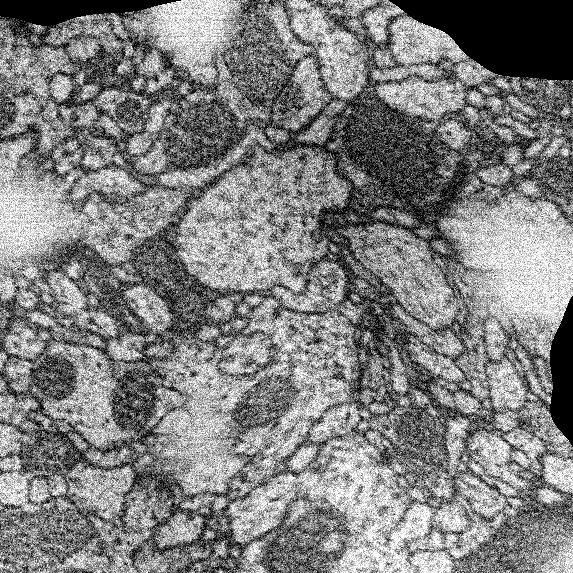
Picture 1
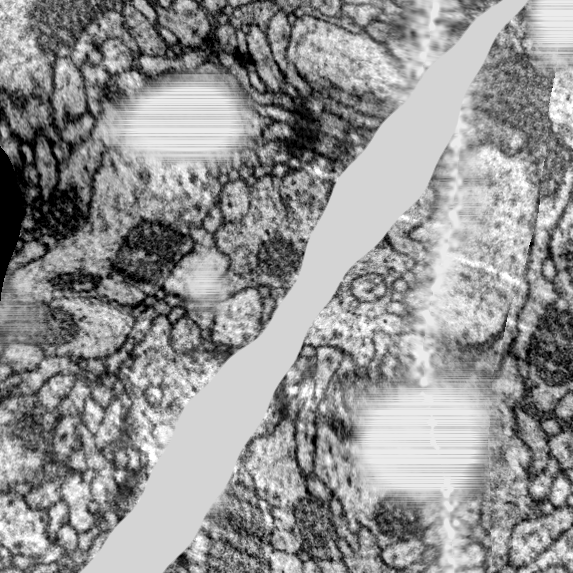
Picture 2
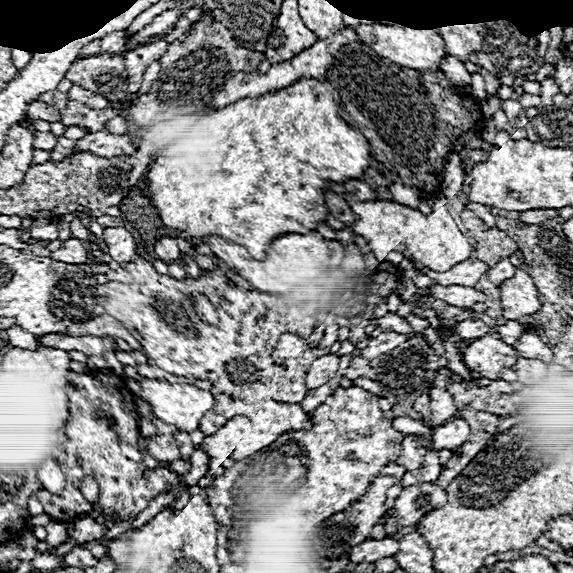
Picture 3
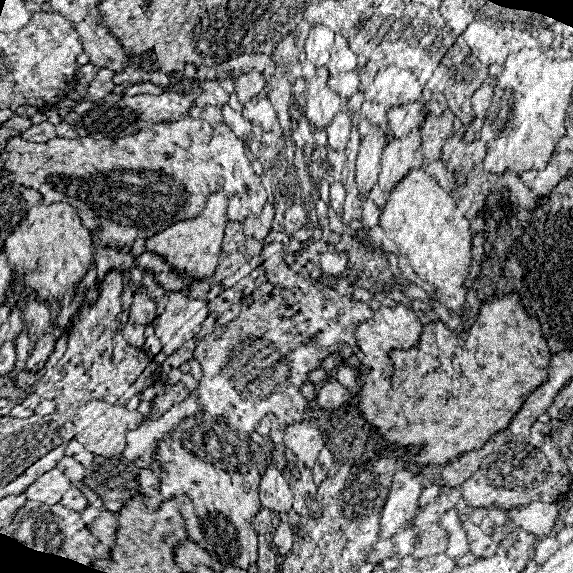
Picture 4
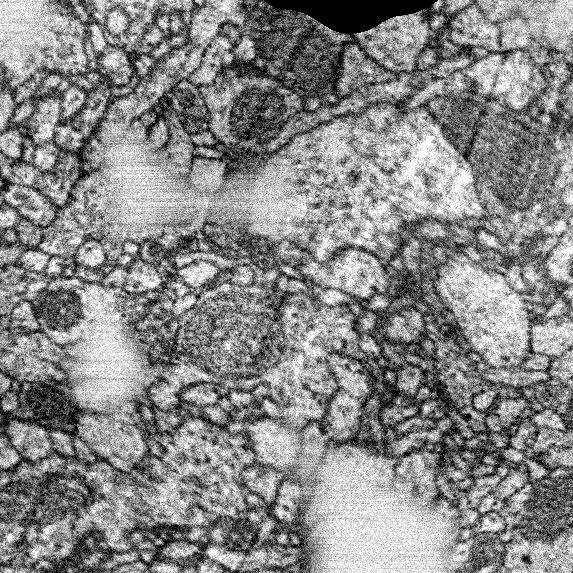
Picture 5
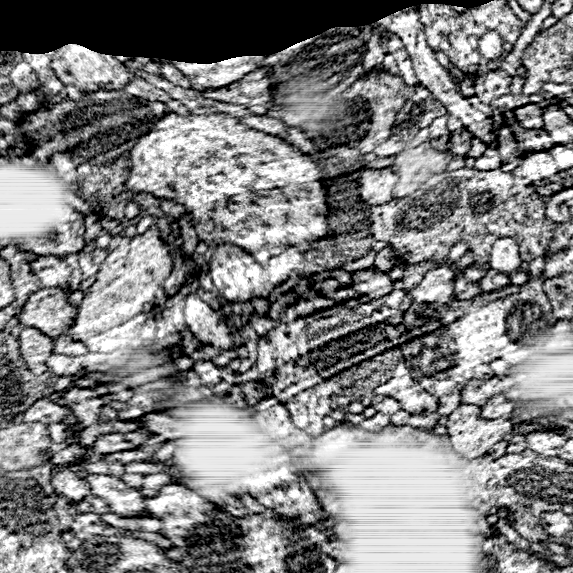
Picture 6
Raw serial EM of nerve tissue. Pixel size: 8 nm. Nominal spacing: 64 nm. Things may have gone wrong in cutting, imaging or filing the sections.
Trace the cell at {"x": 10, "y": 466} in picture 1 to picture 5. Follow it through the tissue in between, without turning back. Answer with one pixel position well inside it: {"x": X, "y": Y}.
{"x": 11, "y": 402}

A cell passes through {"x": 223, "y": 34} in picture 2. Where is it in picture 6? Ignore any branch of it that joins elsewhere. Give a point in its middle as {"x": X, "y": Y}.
{"x": 84, "y": 403}

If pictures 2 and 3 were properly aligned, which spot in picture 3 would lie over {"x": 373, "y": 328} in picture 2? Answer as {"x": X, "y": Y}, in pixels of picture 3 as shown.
{"x": 136, "y": 286}

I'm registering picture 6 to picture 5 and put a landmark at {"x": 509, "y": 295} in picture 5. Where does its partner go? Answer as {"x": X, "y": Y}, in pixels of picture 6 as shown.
{"x": 112, "y": 263}

